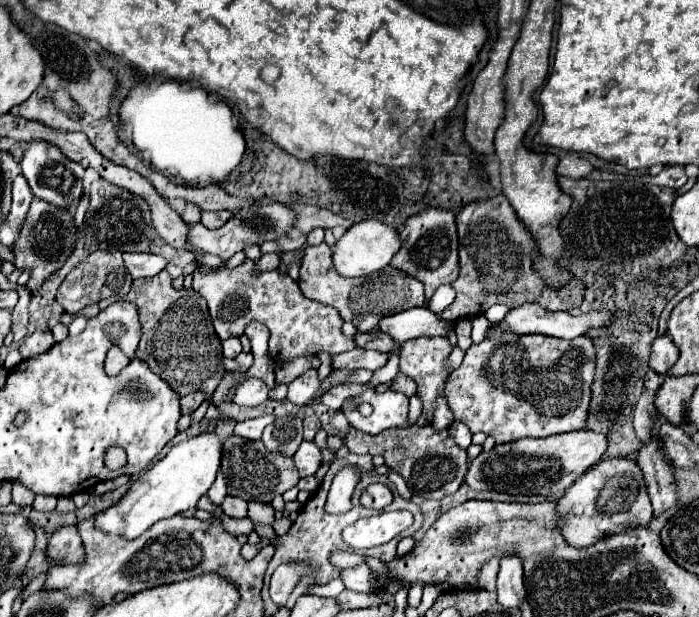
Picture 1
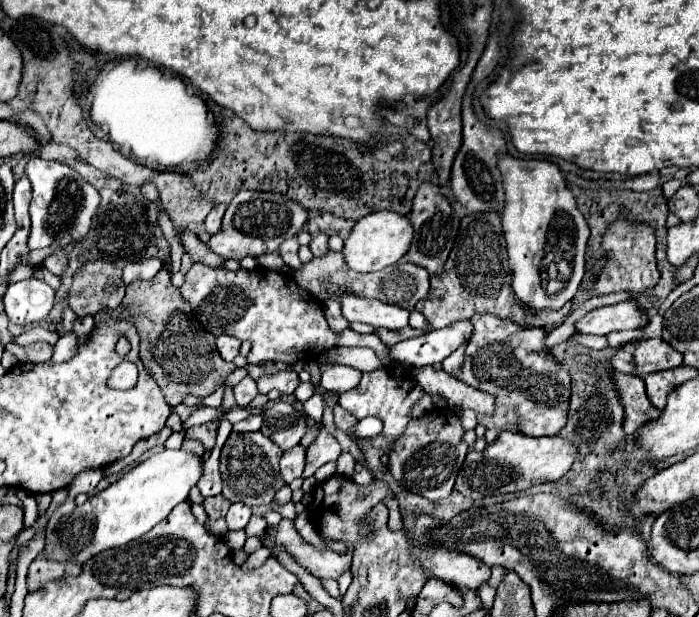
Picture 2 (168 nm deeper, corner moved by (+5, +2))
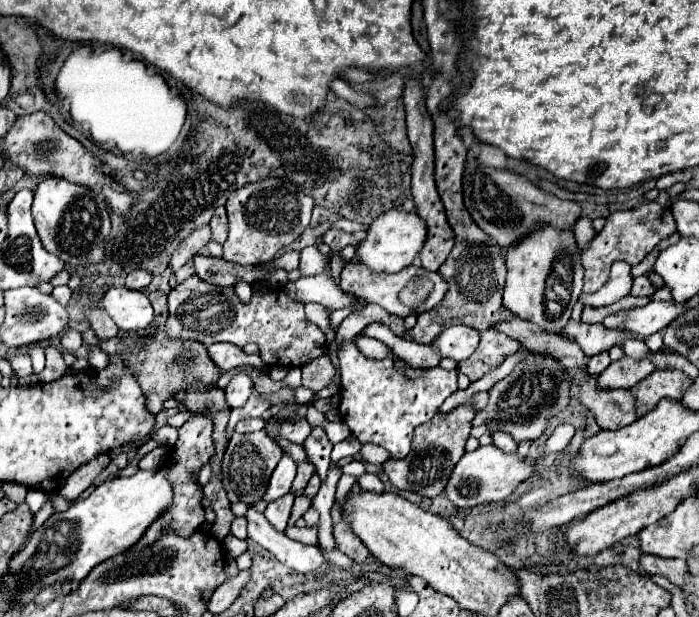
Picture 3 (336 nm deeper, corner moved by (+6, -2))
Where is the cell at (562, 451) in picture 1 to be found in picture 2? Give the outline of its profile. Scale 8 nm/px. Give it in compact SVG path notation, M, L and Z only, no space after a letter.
M502 432L482 452L468 452L466 462L456 478L456 490L474 500L482 500L494 494L522 492L544 482L558 482L578 458L578 448L562 438L530 438L520 432Z

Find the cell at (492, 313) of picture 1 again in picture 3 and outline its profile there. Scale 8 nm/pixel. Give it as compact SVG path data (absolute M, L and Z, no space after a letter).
M634 339L627 340L622 344L622 347L625 354L637 361L643 359L651 352L644 342Z

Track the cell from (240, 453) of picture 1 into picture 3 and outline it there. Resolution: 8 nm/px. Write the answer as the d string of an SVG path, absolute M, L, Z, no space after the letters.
M251 432L251 434L233 434L223 458L223 486L227 490L227 496L231 502L245 502L255 504L261 500L263 492L267 490L267 482L271 478L271 472L275 470L277 462L281 460L283 450L281 446L265 432Z

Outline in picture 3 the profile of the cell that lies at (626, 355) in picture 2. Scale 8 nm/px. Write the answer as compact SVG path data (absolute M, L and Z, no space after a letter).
M603 352L603 354L597 354L597 356L593 356L591 360L589 360L589 364L587 364L587 372L591 372L593 376L597 376L599 372L603 372L607 366L609 366L609 356L607 356L607 352Z

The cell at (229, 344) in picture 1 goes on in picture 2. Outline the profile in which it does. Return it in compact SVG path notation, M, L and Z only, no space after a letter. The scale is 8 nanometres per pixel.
M218 336L216 338L216 348L220 352L220 356L226 360L226 362L232 362L236 356L238 356L238 350L240 350L240 340L236 340L234 336Z

